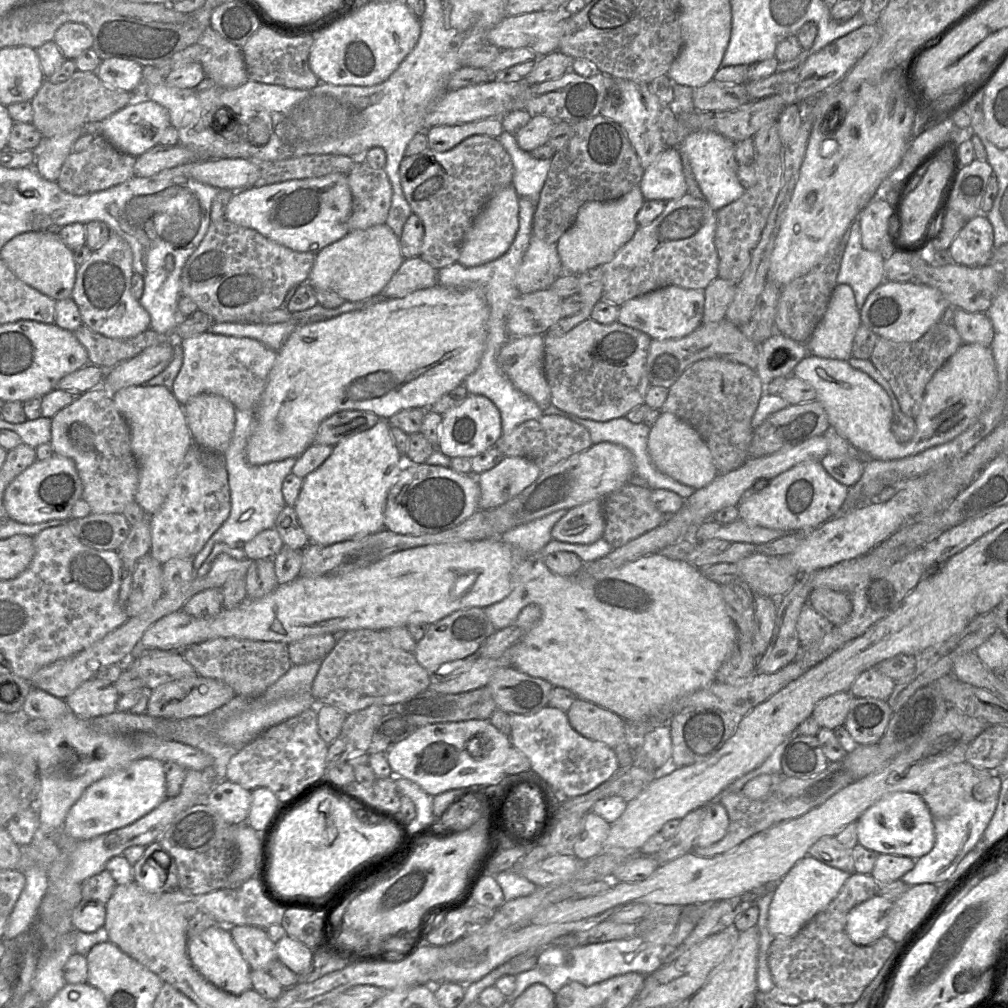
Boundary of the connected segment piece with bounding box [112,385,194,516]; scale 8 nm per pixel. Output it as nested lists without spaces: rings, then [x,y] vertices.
[[[160,385],[123,388],[114,393],[112,401],[129,425],[131,449],[139,466],[135,501],[147,516],[152,516],[164,503],[188,449],[194,444],[183,405],[171,390]]]

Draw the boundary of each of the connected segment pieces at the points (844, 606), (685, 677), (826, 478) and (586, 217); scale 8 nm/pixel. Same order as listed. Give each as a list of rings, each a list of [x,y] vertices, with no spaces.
[[[826,588],[812,590],[807,602],[833,626],[844,624],[849,619],[853,609],[848,594]]]
[[[654,553],[634,562],[607,572],[600,572],[588,578],[579,579],[579,573],[571,577],[553,574],[543,563],[540,556],[524,556],[513,573],[513,589],[502,601],[484,608],[485,613],[496,630],[511,626],[521,611],[528,605],[538,605],[541,609],[540,620],[522,638],[508,649],[508,659],[512,667],[529,676],[547,681],[553,687],[571,691],[577,699],[592,702],[621,717],[624,721],[635,721],[646,716],[653,708],[682,697],[688,693],[705,688],[716,680],[716,672],[730,654],[735,642],[735,627],[727,614],[720,584],[706,578],[693,565],[673,560]]]
[[[806,461],[746,493],[738,505],[739,518],[752,526],[786,532],[809,531],[840,513],[849,489],[835,480],[820,461]]]
[[[638,185],[617,200],[591,201],[583,204],[572,227],[561,236],[556,244],[563,273],[579,275],[610,262],[634,236],[638,228],[636,216],[644,202],[640,185]]]

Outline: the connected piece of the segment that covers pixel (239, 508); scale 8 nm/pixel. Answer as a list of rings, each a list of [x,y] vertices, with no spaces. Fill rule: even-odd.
[[[235,410],[232,438],[223,455],[230,490],[230,514],[193,558],[193,571],[198,571],[217,545],[228,546],[232,549],[243,548],[246,542],[261,531],[274,528],[278,515],[286,506],[282,495],[282,484],[286,476],[292,472],[298,457],[290,457],[263,465],[250,464],[247,460],[246,448],[254,427],[255,413]]]

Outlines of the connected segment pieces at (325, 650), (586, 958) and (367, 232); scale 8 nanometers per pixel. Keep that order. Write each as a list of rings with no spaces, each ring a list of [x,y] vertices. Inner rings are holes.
[[[333,634],[314,635],[288,645],[292,665],[304,665],[322,661],[335,647],[337,636]]]
[[[650,905],[647,916],[637,922],[639,935],[633,938],[577,947],[549,946],[540,955],[532,969],[516,976],[516,988],[510,996],[506,997],[506,1000],[512,1004],[530,985],[535,983],[544,984],[553,993],[557,993],[571,982],[590,986],[628,972],[638,972],[645,976],[651,974],[683,943],[695,925],[690,920],[682,919],[683,905]]]
[[[386,223],[379,224],[350,231],[344,238],[325,247],[316,255],[307,282],[313,289],[337,293],[345,302],[358,302],[380,294],[403,261],[399,238]]]

